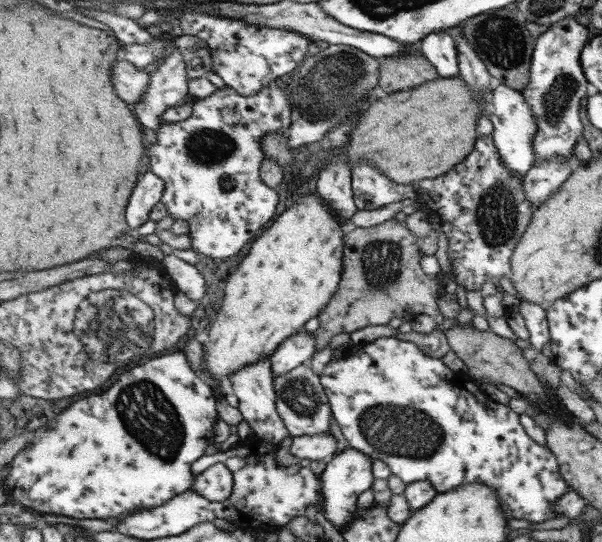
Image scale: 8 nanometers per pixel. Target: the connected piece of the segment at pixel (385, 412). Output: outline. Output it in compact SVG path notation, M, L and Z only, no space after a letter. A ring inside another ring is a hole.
M397 336L380 338L374 342L366 343L362 350L359 350L358 353L354 355L338 358L334 357L324 369L322 378L324 378L323 382L324 386L326 386L328 396L331 398L335 419L341 427L345 438L351 444L351 448L360 450L360 452L364 452L374 459L387 462L393 472L396 473L396 476L400 476L406 484L428 480L437 494L456 490L456 488L462 486L462 484L486 484L486 486L490 486L490 488L496 492L496 496L500 498L504 516L508 519L518 518L518 520L528 520L528 522L535 523L544 522L545 520L550 520L550 518L556 518L554 502L556 502L560 496L566 494L570 488L563 479L562 474L560 474L559 464L554 453L548 447L536 443L536 441L532 440L532 438L526 434L524 427L521 425L519 414L514 412L510 406L498 403L491 398L486 399L484 393L482 393L483 389L480 383L477 382L475 378L452 371L448 366L442 364L442 360L426 356L416 344L406 339L400 339Z

